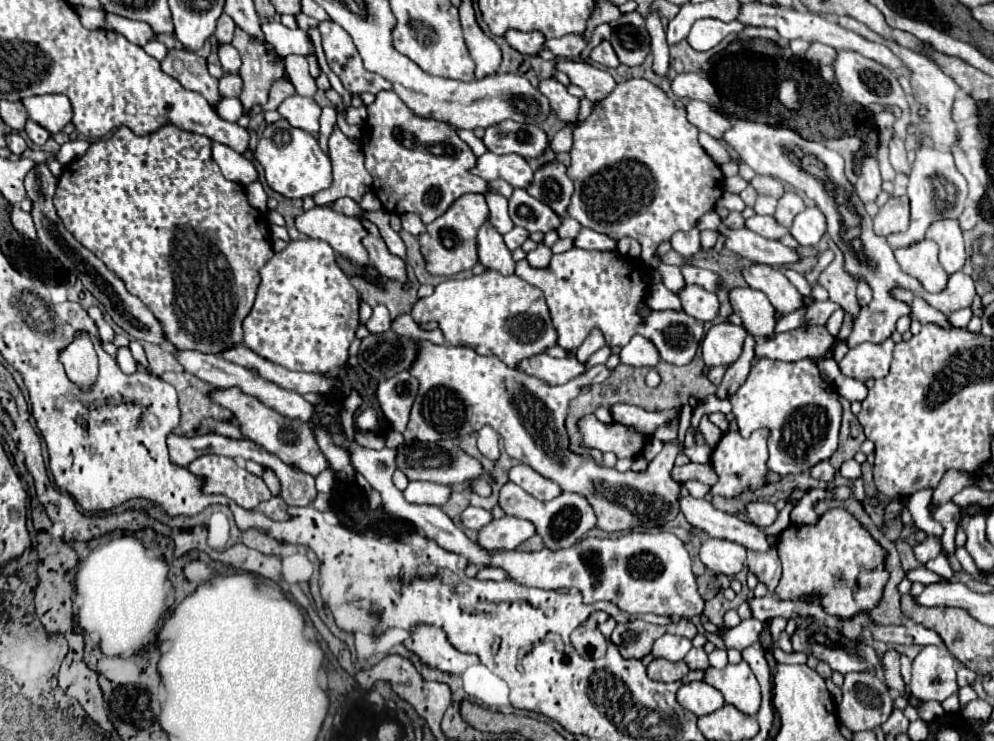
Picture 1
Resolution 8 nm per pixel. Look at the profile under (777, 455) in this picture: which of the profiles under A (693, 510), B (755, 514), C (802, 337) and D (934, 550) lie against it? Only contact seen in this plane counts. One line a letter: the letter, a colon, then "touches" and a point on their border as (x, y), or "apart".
A: apart
B: apart
C: touches (787, 361)
D: apart

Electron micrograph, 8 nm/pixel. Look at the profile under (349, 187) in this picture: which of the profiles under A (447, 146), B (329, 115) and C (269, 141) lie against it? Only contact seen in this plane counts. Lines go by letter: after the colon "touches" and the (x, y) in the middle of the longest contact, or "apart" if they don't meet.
A: touches (365, 167)
B: touches (328, 138)
C: touches (331, 176)

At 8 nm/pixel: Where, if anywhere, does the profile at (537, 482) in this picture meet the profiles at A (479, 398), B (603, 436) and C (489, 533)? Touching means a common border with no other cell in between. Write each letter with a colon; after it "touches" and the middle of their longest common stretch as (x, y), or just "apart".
A: touches (542, 475)
B: apart
C: apart

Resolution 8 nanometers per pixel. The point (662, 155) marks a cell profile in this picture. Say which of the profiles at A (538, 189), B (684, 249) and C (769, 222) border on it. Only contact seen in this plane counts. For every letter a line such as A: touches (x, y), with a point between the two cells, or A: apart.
A: touches (573, 191)
B: touches (681, 230)
C: apart

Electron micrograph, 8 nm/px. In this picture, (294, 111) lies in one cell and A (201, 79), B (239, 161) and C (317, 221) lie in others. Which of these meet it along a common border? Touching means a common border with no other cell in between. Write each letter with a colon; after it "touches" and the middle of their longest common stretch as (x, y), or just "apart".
A: apart
B: apart
C: apart

